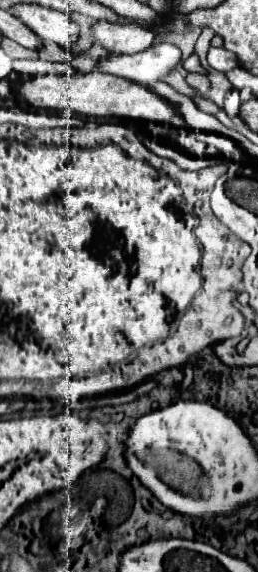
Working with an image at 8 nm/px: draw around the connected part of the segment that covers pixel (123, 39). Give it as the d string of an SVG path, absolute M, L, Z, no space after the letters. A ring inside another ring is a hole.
M99 21L93 27L93 33L97 41L111 53L139 53L145 51L155 39L151 31L139 25L109 23L109 21Z

